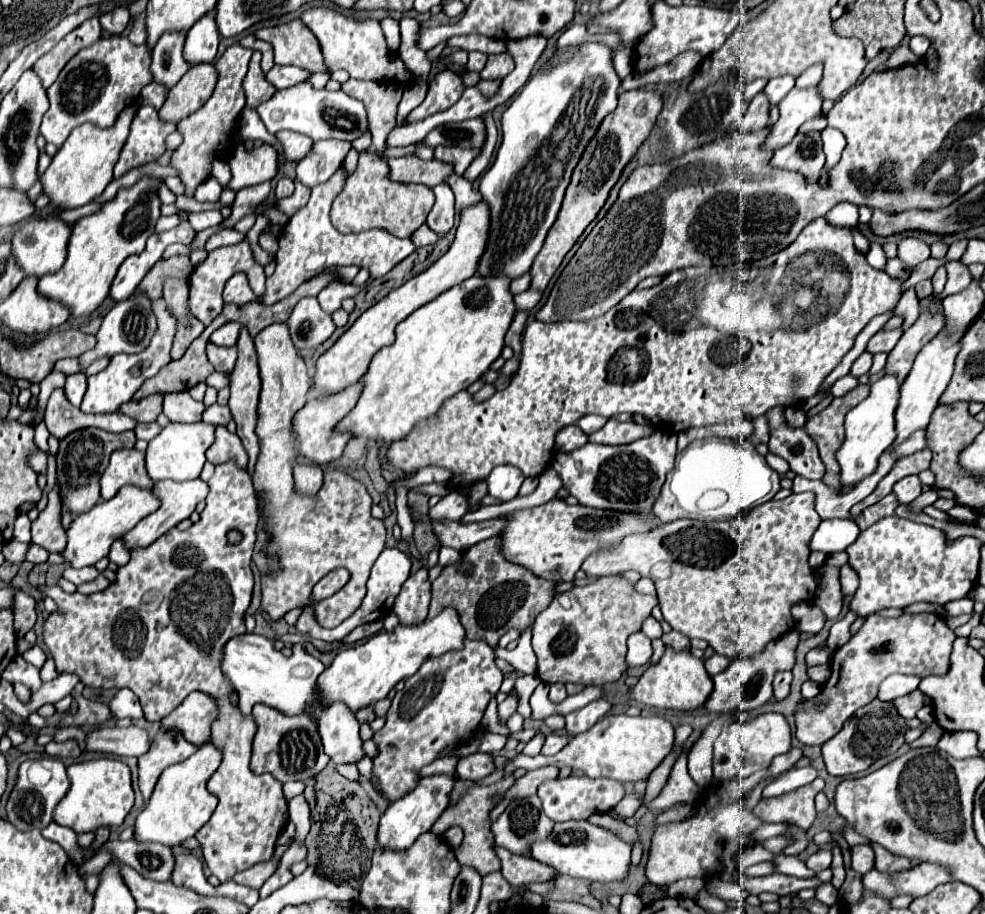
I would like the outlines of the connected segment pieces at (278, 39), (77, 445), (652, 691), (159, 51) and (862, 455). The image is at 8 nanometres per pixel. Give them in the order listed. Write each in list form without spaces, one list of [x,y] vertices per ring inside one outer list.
[[[300,19],[276,27],[264,27],[256,31],[256,37],[272,45],[276,65],[294,65],[306,69],[308,73],[330,73],[330,69],[324,65],[318,39]]]
[[[94,427],[70,433],[60,441],[60,451],[56,455],[56,477],[60,483],[60,493],[72,513],[86,513],[100,501],[100,477],[108,465],[110,455],[116,449],[130,449],[134,443],[136,437],[132,431],[108,433]]]
[[[666,647],[664,657],[658,665],[648,667],[640,681],[632,687],[632,697],[644,705],[656,709],[676,709],[676,711],[696,711],[706,703],[706,697],[712,693],[712,679],[704,669],[702,659],[690,655],[690,651],[674,653]]]
[[[162,33],[158,43],[152,49],[150,71],[154,81],[164,83],[168,89],[176,85],[182,75],[190,69],[190,63],[184,59],[184,39],[186,33]]]
[[[884,375],[882,379],[870,385],[870,395],[846,413],[846,439],[836,453],[838,465],[842,469],[840,483],[844,489],[852,489],[866,475],[874,473],[878,457],[894,443],[896,439],[894,411],[898,407],[898,397],[900,397],[900,383],[896,375]]]

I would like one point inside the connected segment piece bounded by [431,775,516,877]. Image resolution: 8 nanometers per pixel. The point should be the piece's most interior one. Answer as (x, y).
(472, 813)

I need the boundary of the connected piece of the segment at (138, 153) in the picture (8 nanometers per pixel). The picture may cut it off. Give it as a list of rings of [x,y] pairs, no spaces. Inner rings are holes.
[[[170,123],[166,127],[132,127],[130,129],[130,137],[124,145],[124,153],[120,155],[116,167],[114,167],[114,179],[122,177],[126,171],[152,163],[156,159],[162,157],[162,153],[166,151],[166,137],[168,133],[172,133],[176,129],[176,123]]]

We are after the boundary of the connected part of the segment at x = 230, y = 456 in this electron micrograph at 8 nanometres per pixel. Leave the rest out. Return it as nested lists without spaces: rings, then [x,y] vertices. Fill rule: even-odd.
[[[216,427],[216,439],[212,447],[206,451],[206,457],[212,465],[222,465],[226,461],[234,461],[238,469],[248,469],[248,457],[238,441],[236,433],[228,433],[226,427]]]

